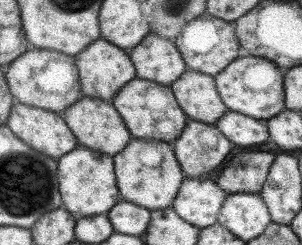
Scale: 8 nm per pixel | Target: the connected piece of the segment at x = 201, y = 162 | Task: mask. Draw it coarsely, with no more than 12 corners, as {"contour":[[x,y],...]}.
{"contour":[[188,117],[170,145],[183,175],[216,174],[231,155],[217,127]]}

